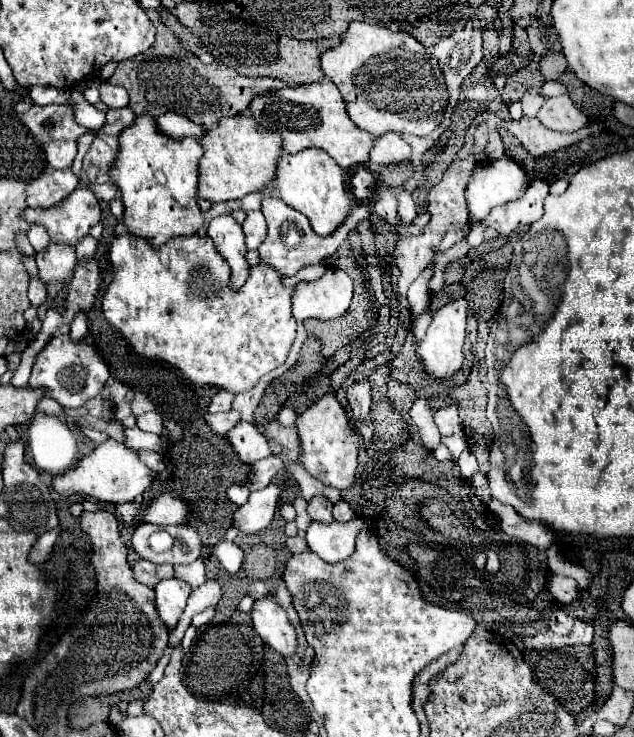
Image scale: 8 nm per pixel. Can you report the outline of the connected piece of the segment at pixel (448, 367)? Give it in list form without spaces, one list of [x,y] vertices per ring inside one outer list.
[[[453,298],[439,310],[435,310],[431,326],[423,342],[419,344],[419,356],[425,360],[427,374],[435,378],[453,376],[463,364],[463,340],[465,340],[465,318],[467,318],[467,302],[463,298]]]

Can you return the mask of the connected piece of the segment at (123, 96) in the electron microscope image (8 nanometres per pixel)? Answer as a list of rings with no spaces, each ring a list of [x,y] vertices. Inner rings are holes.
[[[107,82],[101,84],[101,100],[109,108],[125,108],[129,104],[127,90],[123,86],[113,86],[113,84],[107,84]]]

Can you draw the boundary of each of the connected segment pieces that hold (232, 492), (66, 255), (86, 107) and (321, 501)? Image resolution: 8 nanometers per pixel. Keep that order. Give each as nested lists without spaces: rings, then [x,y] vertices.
[[[235,483],[231,485],[227,490],[227,498],[233,504],[241,506],[247,502],[250,492],[245,484]]]
[[[49,244],[43,252],[35,256],[37,266],[39,266],[39,280],[43,284],[51,282],[61,282],[67,286],[71,282],[71,274],[75,272],[77,258],[75,258],[75,248],[71,246],[61,246],[61,244]]]
[[[73,90],[73,92],[71,92],[69,106],[73,108],[75,122],[79,122],[81,126],[85,126],[85,128],[89,128],[89,130],[99,130],[99,128],[103,126],[105,114],[99,112],[93,104],[89,104],[79,90]]]
[[[313,496],[309,502],[307,502],[307,514],[311,516],[311,520],[317,520],[317,522],[323,522],[323,524],[329,524],[333,520],[331,516],[331,508],[333,508],[333,502],[325,496]]]

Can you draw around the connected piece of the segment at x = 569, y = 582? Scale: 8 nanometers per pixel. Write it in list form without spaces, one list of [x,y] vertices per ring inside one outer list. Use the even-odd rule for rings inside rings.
[[[551,576],[549,578],[549,592],[561,604],[571,604],[577,598],[577,582],[565,576]]]

